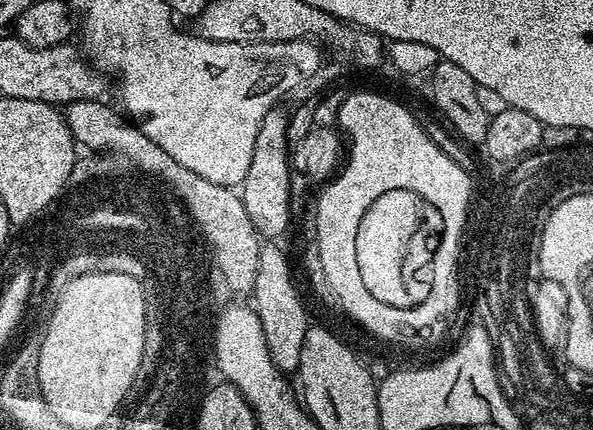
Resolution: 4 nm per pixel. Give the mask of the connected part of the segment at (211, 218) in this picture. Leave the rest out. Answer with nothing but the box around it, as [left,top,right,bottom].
[63,101,262,249]

